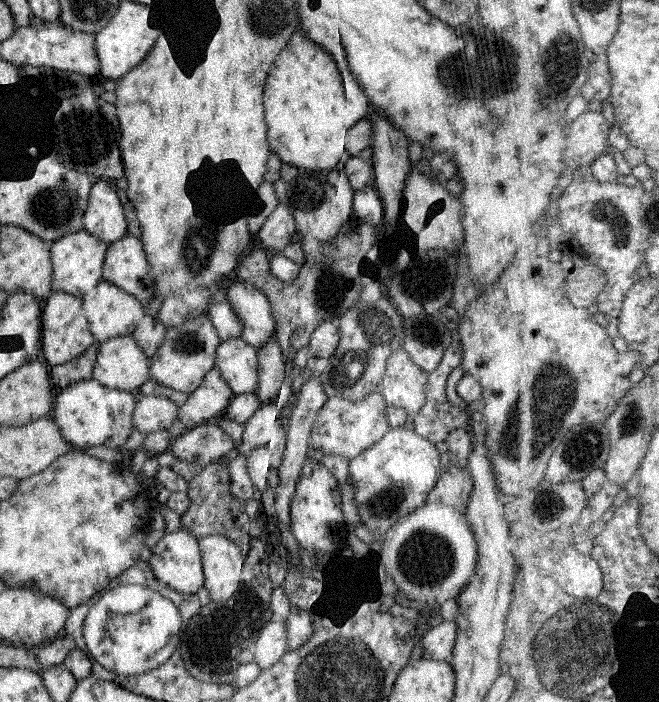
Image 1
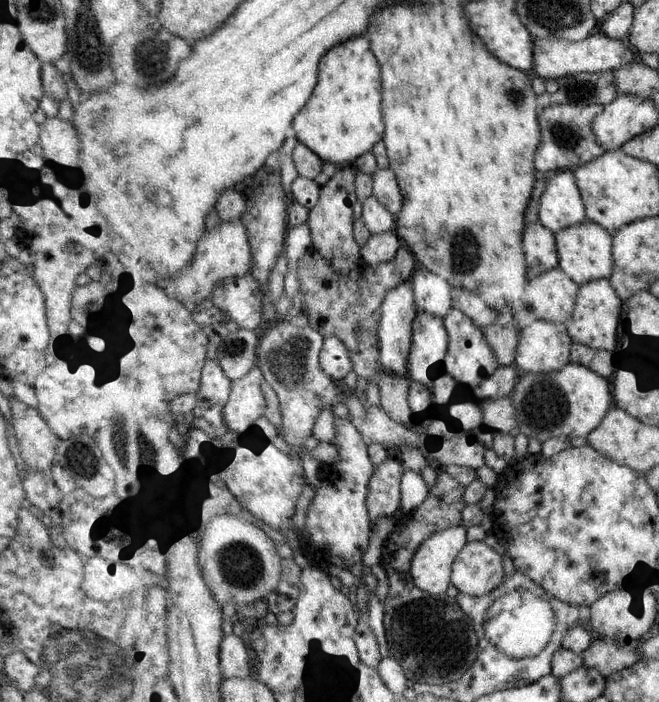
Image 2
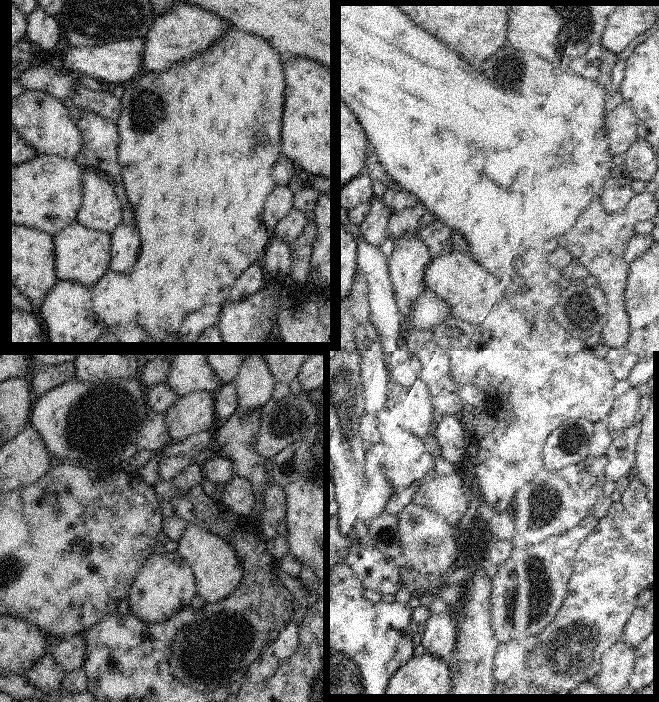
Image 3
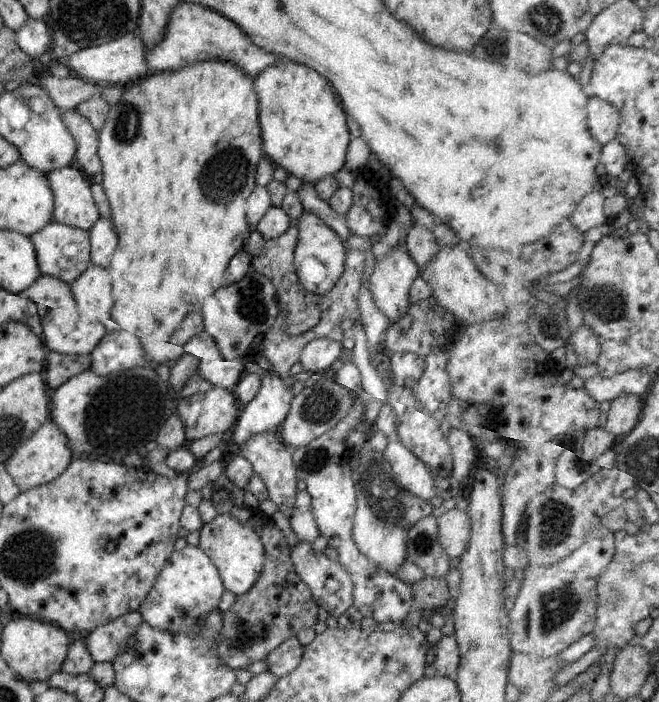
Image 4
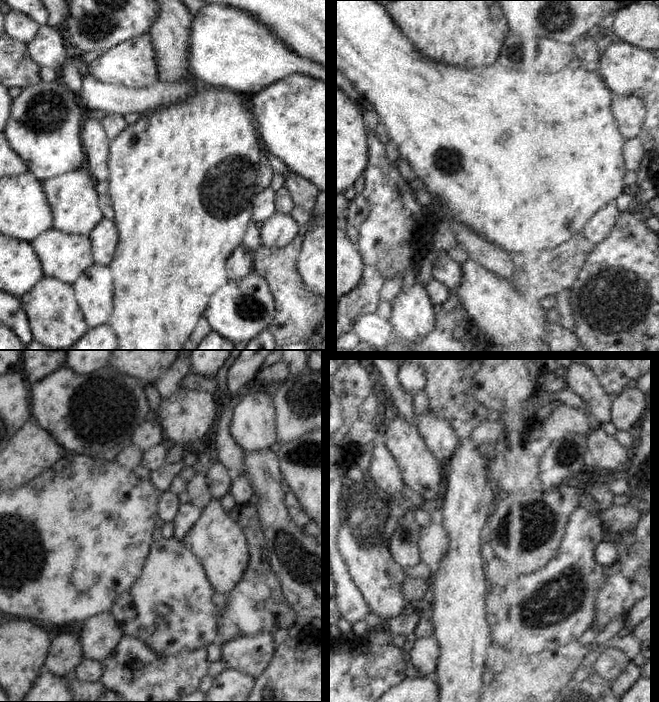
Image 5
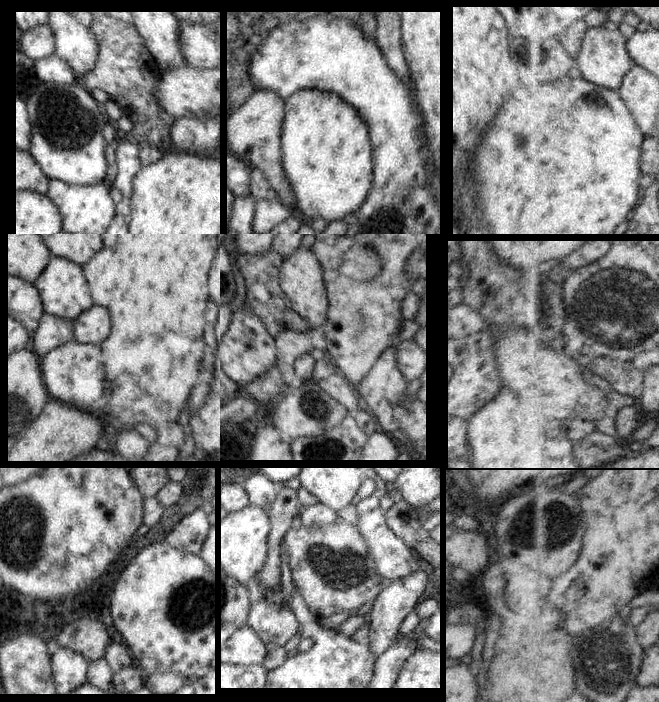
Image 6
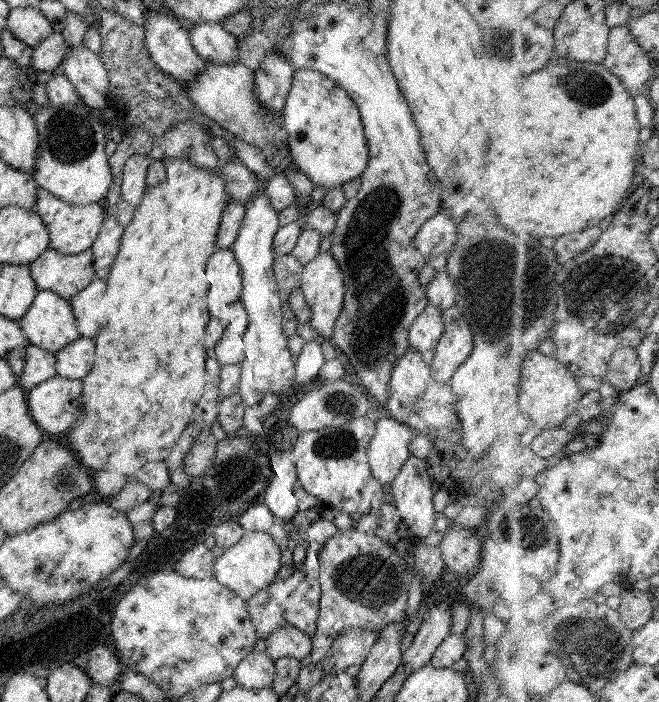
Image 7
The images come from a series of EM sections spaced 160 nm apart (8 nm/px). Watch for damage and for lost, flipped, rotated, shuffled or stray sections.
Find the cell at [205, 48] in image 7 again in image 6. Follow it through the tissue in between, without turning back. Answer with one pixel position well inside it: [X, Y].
[202, 48]

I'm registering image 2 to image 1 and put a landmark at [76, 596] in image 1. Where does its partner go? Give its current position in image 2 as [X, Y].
[573, 584]

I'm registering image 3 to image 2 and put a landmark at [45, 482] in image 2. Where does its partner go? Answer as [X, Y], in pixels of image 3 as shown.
[612, 461]

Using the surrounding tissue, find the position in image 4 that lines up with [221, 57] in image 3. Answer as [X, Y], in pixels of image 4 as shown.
[204, 52]

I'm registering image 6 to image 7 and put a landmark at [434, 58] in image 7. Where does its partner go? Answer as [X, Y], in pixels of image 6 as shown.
[458, 53]

